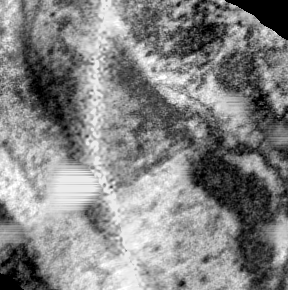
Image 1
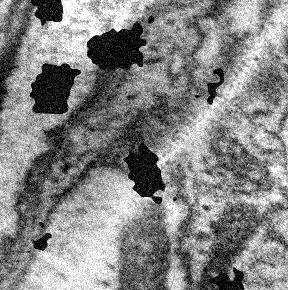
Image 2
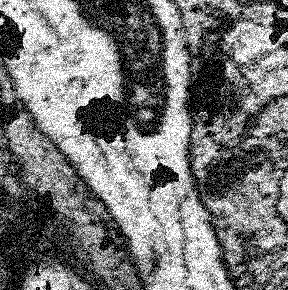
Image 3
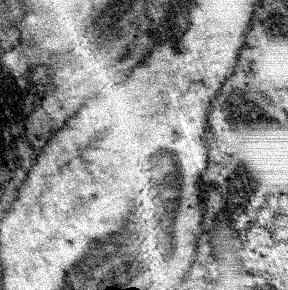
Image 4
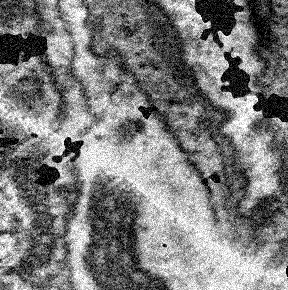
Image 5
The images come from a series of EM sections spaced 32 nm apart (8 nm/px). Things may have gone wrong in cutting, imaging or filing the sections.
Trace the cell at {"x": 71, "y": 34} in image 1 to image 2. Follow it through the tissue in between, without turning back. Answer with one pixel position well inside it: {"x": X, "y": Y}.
{"x": 178, "y": 60}

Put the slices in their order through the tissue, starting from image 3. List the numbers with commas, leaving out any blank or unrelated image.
3, 4, 5, 2, 1

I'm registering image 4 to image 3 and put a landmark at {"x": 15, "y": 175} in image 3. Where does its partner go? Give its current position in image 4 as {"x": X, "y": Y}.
{"x": 31, "y": 82}

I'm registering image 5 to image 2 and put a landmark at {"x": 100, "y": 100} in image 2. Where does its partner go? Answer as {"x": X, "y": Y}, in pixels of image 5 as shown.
{"x": 171, "y": 73}

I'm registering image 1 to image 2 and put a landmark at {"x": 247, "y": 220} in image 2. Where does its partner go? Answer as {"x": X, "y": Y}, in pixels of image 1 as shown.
{"x": 241, "y": 69}

